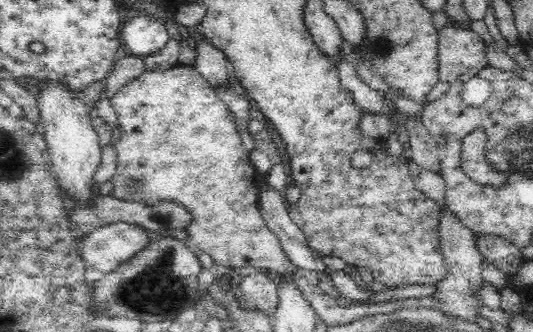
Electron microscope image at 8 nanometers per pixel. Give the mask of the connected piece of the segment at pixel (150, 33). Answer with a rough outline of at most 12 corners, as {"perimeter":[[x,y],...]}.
{"perimeter":[[134,17],[121,31],[128,54],[158,53],[170,38],[164,21]]}

